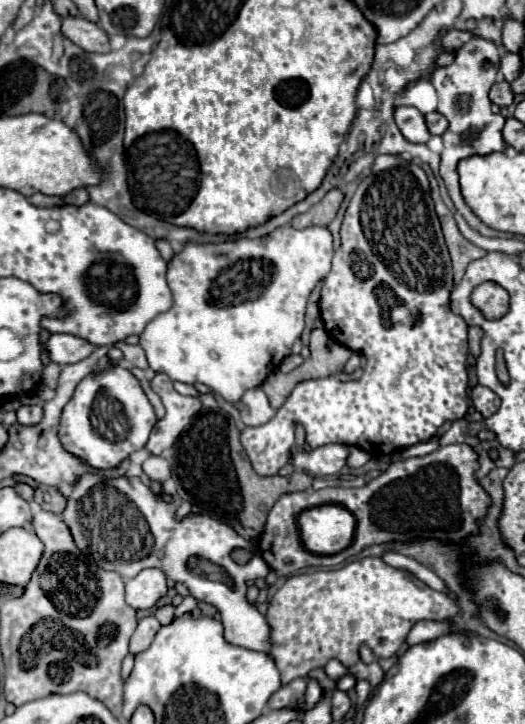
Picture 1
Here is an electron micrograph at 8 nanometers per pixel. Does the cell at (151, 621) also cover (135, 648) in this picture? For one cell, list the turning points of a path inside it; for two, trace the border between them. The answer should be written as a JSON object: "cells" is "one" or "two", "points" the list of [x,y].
{"cells":"one","points":[[145,629]]}

